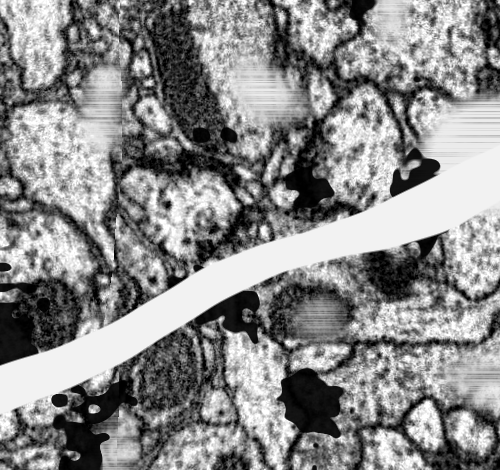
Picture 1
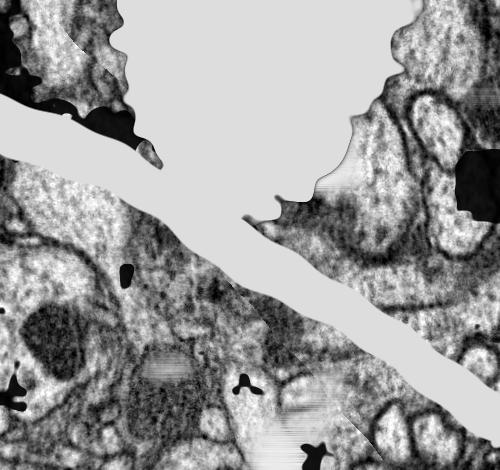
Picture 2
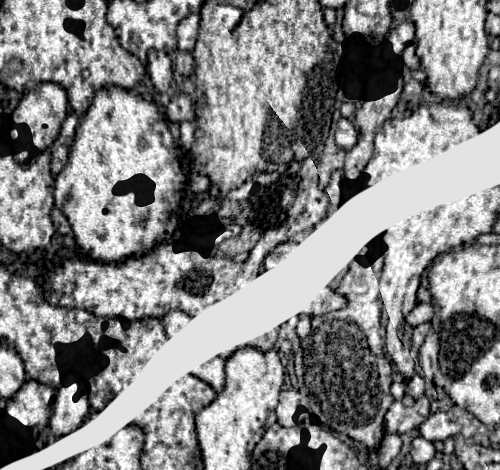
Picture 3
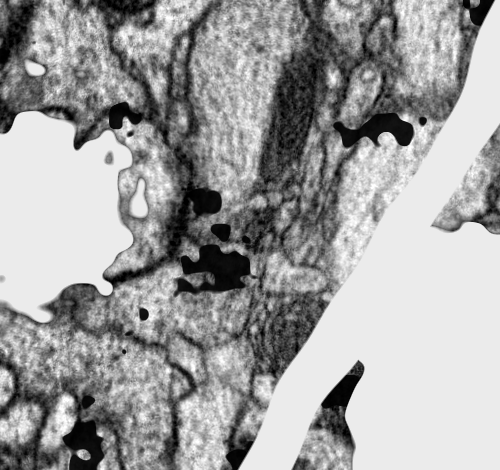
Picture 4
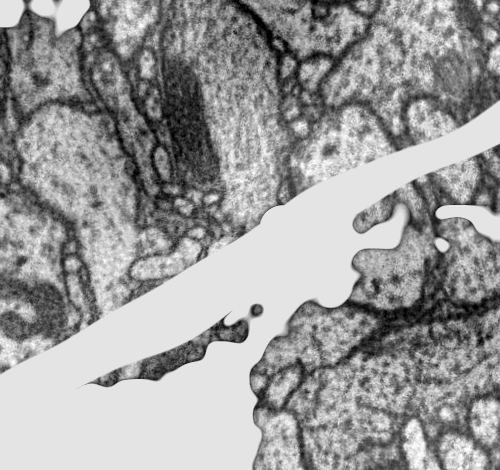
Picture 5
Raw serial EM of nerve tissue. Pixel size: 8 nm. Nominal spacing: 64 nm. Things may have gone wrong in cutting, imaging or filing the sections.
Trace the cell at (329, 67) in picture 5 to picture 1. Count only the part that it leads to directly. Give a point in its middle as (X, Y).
(322, 98)

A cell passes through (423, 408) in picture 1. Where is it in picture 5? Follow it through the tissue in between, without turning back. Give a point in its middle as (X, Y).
(421, 460)

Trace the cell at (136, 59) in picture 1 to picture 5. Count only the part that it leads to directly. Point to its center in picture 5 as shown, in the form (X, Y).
(146, 62)

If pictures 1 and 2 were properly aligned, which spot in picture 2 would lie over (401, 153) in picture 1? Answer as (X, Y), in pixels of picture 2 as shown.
(404, 158)

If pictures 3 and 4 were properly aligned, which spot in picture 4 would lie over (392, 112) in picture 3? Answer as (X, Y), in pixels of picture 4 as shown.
(375, 106)

